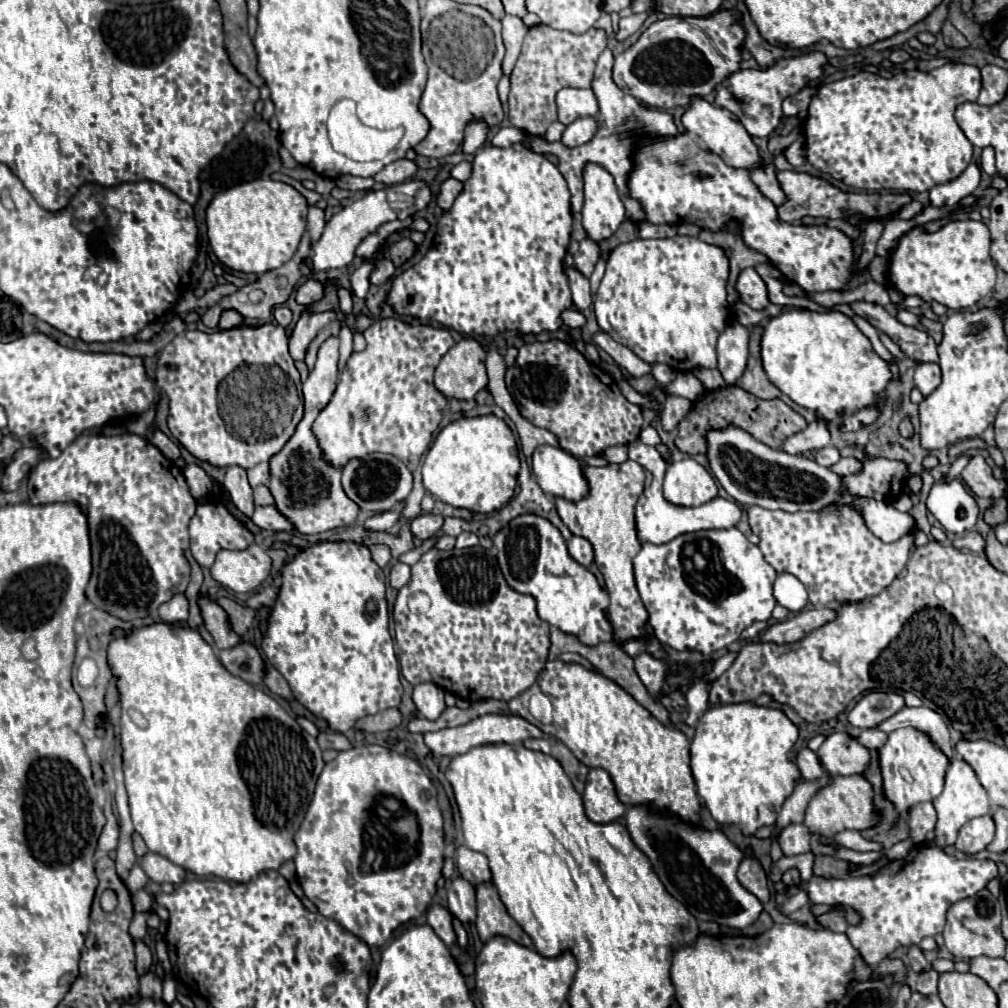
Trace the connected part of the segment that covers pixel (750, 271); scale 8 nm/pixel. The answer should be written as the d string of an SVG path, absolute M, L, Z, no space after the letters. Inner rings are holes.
M745 268L741 274L739 274L739 280L737 280L737 292L741 296L741 300L751 306L753 310L763 310L767 308L769 304L769 298L767 298L767 288L765 288L765 282L759 278L759 274L755 272L755 268Z

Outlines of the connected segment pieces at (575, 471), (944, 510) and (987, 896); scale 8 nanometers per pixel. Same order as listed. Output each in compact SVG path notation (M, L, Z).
M539 446L533 452L533 472L549 496L581 500L587 494L587 480L581 462L561 448Z
M941 476L935 480L927 496L927 510L951 534L971 532L979 518L979 506L973 494L963 486L961 478L947 482L945 476Z
M985 888L979 894L955 902L947 912L947 924L943 930L945 946L955 958L977 958L977 956L1005 956L1005 940L1001 936L1001 912L999 900Z

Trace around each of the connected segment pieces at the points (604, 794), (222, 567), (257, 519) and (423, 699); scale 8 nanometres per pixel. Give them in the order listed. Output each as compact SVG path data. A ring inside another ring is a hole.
M591 768L583 792L585 814L597 824L607 824L625 814L625 806L619 802L615 784L603 768Z
M257 544L245 550L219 550L211 566L211 576L237 594L255 592L267 580L269 572L271 558Z
M255 506L255 514L251 520L255 526L259 526L261 530L267 530L267 532L289 532L289 530L293 530L291 522L285 516L281 516L275 506Z
M433 682L417 684L413 688L413 702L417 706L417 712L427 718L427 720L437 720L441 712L445 710L445 700L443 700L443 688L435 686Z

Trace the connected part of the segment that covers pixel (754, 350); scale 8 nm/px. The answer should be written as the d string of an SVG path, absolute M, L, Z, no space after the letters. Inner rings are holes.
M753 328L751 330L751 340L749 340L749 362L747 362L747 368L743 372L743 376L737 380L737 384L755 394L757 398L779 398L781 392L777 386L773 386L761 366L761 328Z

